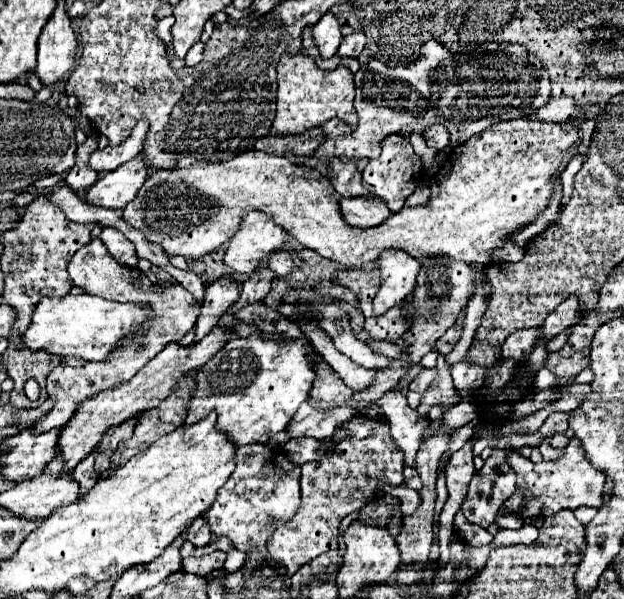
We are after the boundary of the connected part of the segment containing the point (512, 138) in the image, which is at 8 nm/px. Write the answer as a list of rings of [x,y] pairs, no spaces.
[[[517,118],[509,122],[499,122],[487,128],[481,134],[471,136],[471,140],[455,146],[453,152],[443,160],[435,178],[435,186],[431,188],[431,198],[425,206],[403,208],[397,214],[391,214],[385,222],[373,228],[353,228],[343,222],[343,216],[337,208],[337,196],[327,176],[309,166],[299,166],[289,162],[283,156],[249,150],[233,160],[209,162],[195,160],[187,168],[173,170],[155,170],[145,184],[141,186],[137,198],[129,202],[123,210],[123,220],[143,232],[143,236],[153,242],[157,240],[169,258],[201,258],[211,254],[217,246],[227,242],[235,228],[239,228],[241,216],[247,210],[261,210],[269,214],[279,226],[283,226],[291,236],[295,236],[305,248],[319,252],[323,258],[335,260],[345,266],[363,266],[365,262],[373,262],[385,248],[405,250],[413,258],[419,256],[435,256],[449,254],[455,260],[485,264],[489,262],[489,254],[493,248],[499,248],[503,240],[515,230],[527,226],[537,218],[537,214],[549,204],[553,194],[555,178],[565,170],[569,156],[569,146],[579,142],[575,124],[555,124],[555,122],[539,122],[529,118]]]

